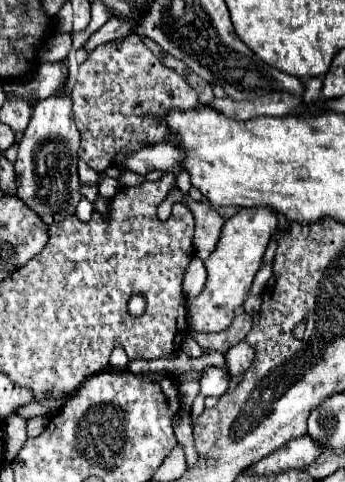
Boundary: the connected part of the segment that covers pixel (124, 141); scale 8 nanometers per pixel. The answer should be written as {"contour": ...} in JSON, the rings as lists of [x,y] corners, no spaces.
{"contour":[[[137,34],[97,46],[79,66],[71,96],[75,124],[81,132],[79,158],[99,174],[109,166],[121,166],[123,158],[145,144],[165,140],[167,126],[163,114],[169,106],[191,110],[199,102],[197,92],[185,78],[163,66]]]}

